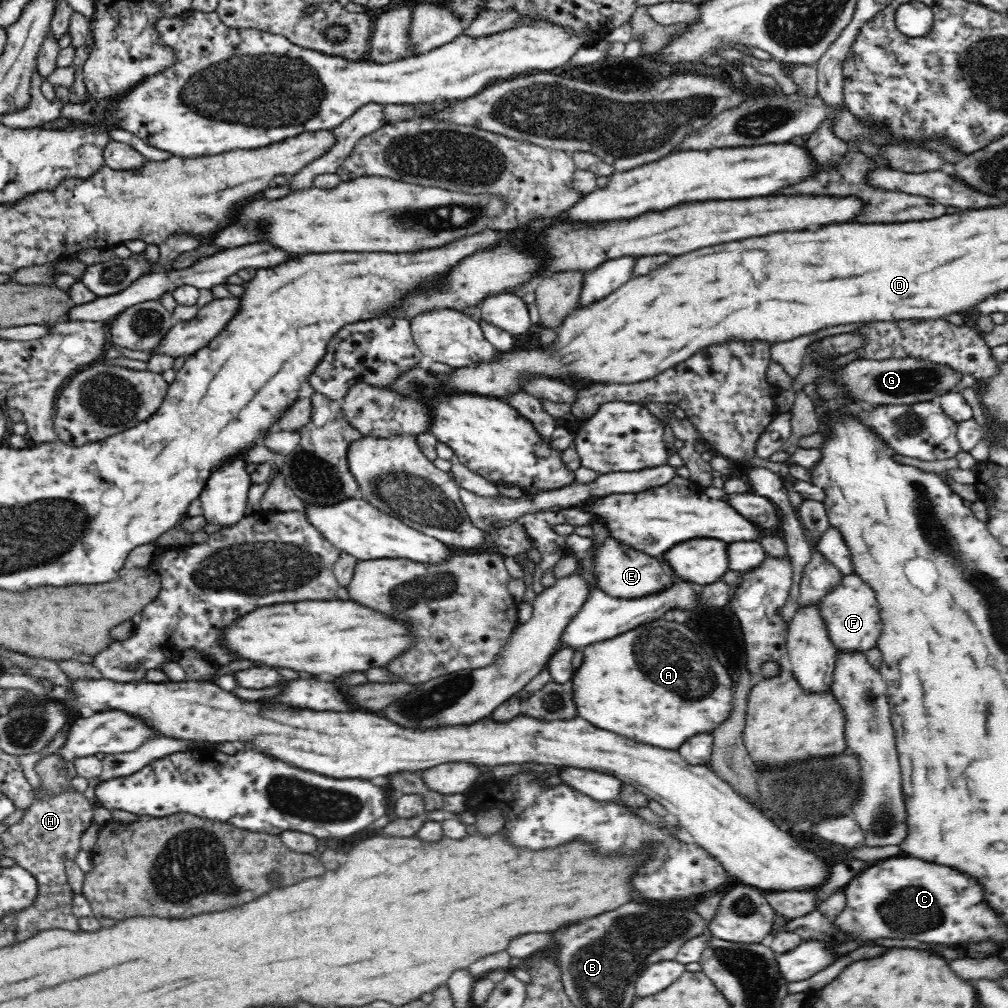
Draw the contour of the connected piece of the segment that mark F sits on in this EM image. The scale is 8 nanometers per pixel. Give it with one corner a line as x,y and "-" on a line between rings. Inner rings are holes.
854,572
842,578
841,584
834,588
830,594
818,601
822,617
827,622
830,637
838,649
864,651
877,646
876,640
882,632
878,600
874,590

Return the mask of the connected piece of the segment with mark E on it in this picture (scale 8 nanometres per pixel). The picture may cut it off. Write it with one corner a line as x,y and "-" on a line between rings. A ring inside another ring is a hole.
609,537
597,551
594,565
587,568
587,573
594,585
604,593
614,598
628,600
667,592
669,589
680,585
682,581
664,561
638,553
638,551

